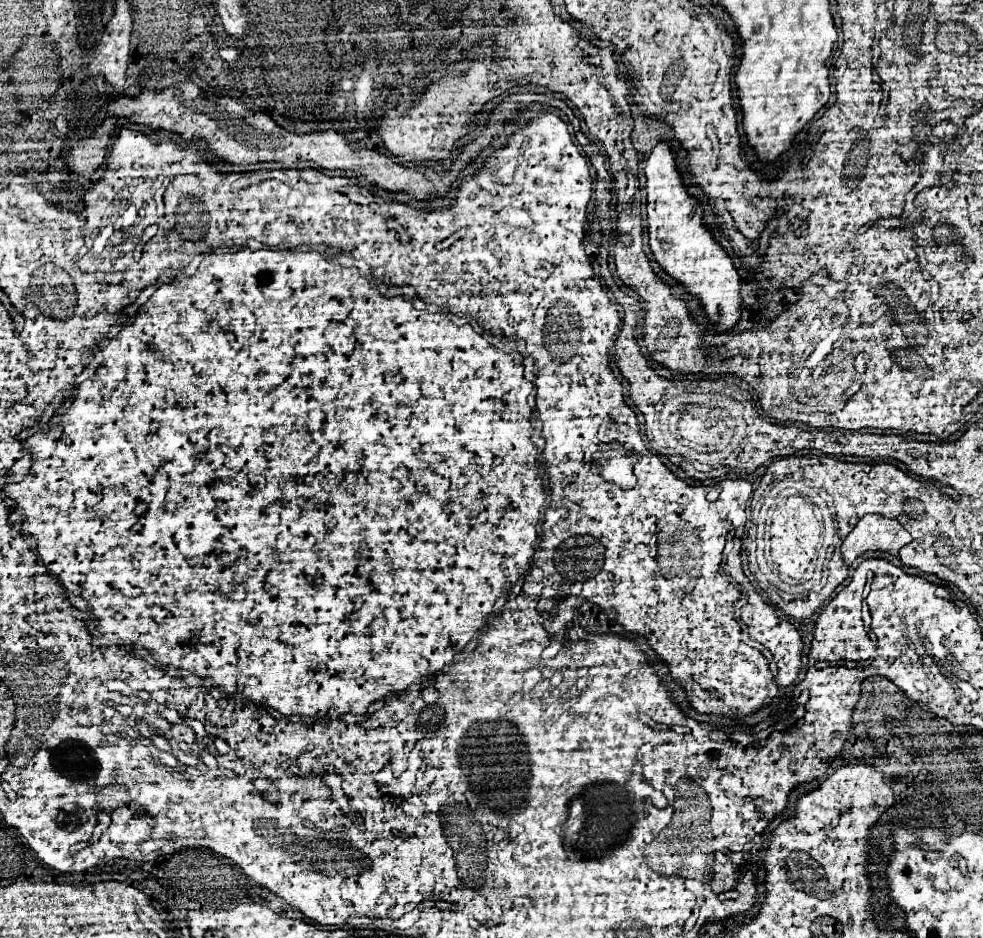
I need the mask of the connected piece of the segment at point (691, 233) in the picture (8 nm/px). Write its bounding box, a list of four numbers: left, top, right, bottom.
[646,143,740,333]

